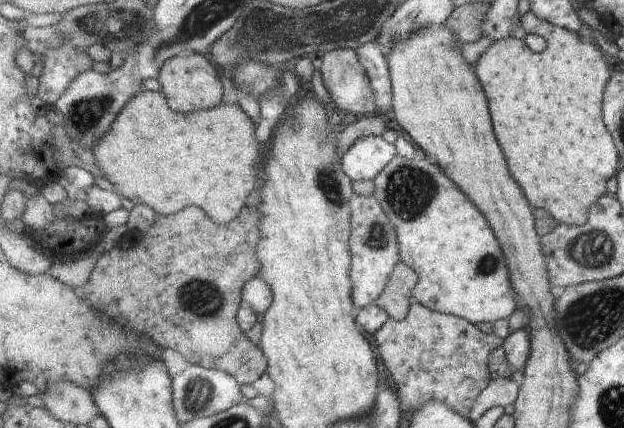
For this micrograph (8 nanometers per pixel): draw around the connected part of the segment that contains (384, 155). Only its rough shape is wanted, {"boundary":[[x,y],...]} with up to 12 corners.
{"boundary":[[368,136],[341,156],[352,181],[375,180],[397,156]]}

